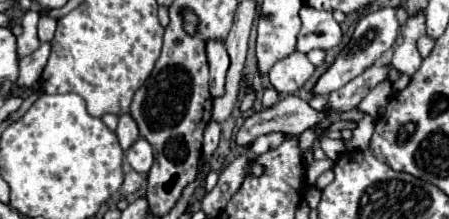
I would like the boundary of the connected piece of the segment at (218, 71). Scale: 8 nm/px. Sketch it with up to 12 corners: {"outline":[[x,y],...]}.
{"outline":[[223,41],[209,43],[209,89],[225,91],[229,55]]}

